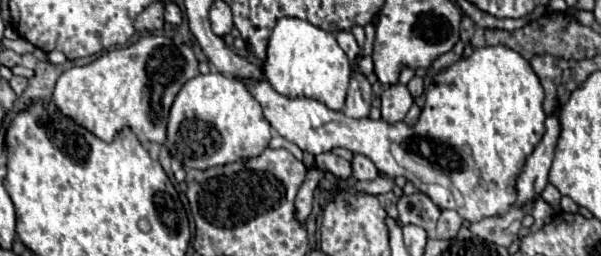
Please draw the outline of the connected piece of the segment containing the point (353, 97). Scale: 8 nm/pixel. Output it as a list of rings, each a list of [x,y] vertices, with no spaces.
[[[353,63],[353,77],[351,77],[347,103],[345,103],[343,113],[347,117],[361,119],[361,117],[369,115],[369,109],[371,109],[371,85],[369,85],[367,77],[363,77],[355,71],[355,63]]]

